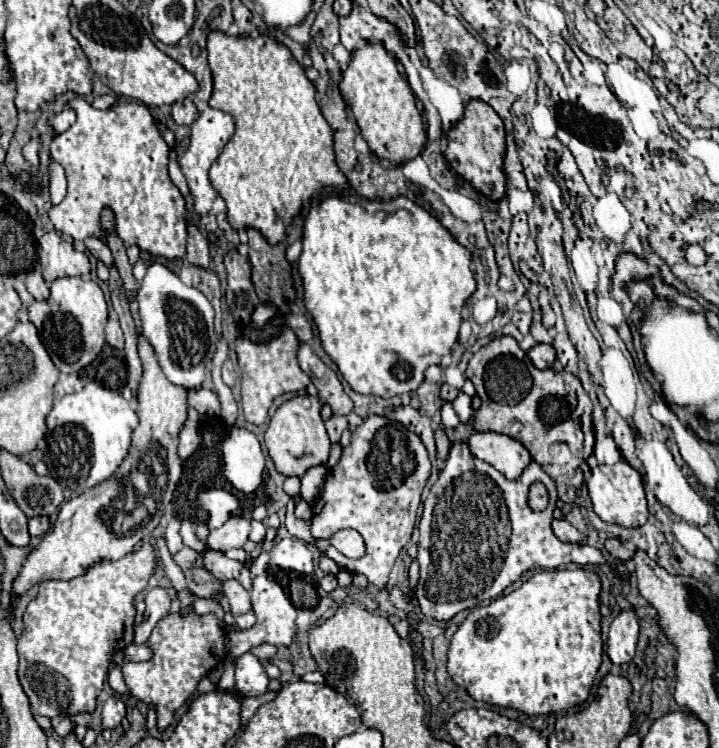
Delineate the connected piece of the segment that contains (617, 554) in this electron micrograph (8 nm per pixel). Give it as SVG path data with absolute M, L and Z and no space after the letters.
M614 538L614 540L606 540L606 550L610 552L610 556L614 556L616 560L622 560L622 562L626 562L626 560L630 560L630 558L634 556L634 552L628 550L618 538Z

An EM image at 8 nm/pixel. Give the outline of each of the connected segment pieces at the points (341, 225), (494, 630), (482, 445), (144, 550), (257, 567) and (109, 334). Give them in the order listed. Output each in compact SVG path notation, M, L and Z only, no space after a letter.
M330 196L324 202L310 208L310 212L304 220L304 228L302 228L302 244L304 244L304 248L302 248L302 256L298 260L298 272L300 272L302 284L304 284L304 304L320 330L322 348L334 360L334 364L340 368L340 374L344 376L344 380L352 386L354 392L372 394L372 396L380 396L380 398L394 398L398 394L416 390L424 380L424 370L430 364L440 364L440 358L444 354L448 354L452 350L452 346L456 344L460 322L462 322L462 316L460 316L462 308L464 308L466 300L472 296L472 292L476 290L474 274L470 270L468 250L464 246L460 246L452 238L452 234L434 216L430 216L424 208L416 206L414 202L410 202L404 196L394 198L394 202L370 202L370 200L362 202L356 196Z
M576 568L576 570L540 570L536 572L528 582L524 582L520 588L516 588L514 592L510 592L508 596L500 596L496 598L492 604L482 606L482 608L474 608L466 620L458 626L452 642L450 642L450 650L448 650L448 674L452 676L452 680L462 686L474 700L482 700L500 708L514 708L518 712L524 712L530 718L536 716L546 716L546 714L560 714L564 710L570 710L582 702L586 702L592 682L596 678L596 672L600 668L600 660L602 660L602 638L600 638L600 576L592 570L586 568Z
M474 432L466 438L466 444L478 460L492 464L510 480L518 478L532 460L520 442L496 432Z
M146 542L140 550L126 554L116 562L100 562L90 568L84 576L74 580L48 580L40 582L38 596L28 604L24 612L24 632L18 636L18 680L26 692L32 712L42 716L60 716L76 712L92 712L96 706L96 696L102 690L106 672L110 666L110 656L114 650L124 650L134 638L134 596L148 586L150 576L158 568L156 548Z
M263 540L263 551L256 559L256 561L250 566L250 571L254 576L258 576L266 572L268 562L270 561L270 551L273 543L267 540Z
M108 320L106 324L106 342L114 348L124 348L124 334L118 320Z

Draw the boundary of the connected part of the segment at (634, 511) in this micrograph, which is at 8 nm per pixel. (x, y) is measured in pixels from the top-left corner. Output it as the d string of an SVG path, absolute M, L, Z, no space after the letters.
M624 460L614 466L596 466L592 468L592 476L588 478L588 494L594 506L594 512L608 524L618 524L622 528L638 528L648 518L648 506L642 486L642 476Z

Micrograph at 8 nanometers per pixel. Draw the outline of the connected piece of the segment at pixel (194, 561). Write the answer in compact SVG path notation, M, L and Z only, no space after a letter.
M182 548L178 554L174 554L174 562L182 568L182 570L190 570L190 568L202 568L204 562L202 562L204 554L198 554L190 548Z

